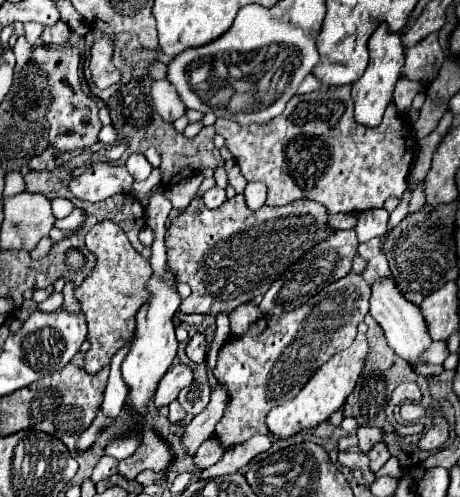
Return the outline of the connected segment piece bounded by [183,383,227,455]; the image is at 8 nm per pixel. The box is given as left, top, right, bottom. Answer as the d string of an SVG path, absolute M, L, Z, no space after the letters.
M217 383L217 387L211 393L211 401L205 407L205 411L201 411L197 417L193 417L193 421L185 427L185 435L183 435L183 443L187 447L187 451L191 455L197 453L199 445L213 435L215 431L215 423L219 423L219 419L223 417L223 411L227 407L227 389L221 387L221 383Z

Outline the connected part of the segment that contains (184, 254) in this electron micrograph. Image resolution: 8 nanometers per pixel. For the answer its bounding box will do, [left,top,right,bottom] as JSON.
[165,195,335,315]

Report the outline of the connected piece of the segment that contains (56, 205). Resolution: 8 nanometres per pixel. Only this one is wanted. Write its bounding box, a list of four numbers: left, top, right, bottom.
[51,197,73,219]

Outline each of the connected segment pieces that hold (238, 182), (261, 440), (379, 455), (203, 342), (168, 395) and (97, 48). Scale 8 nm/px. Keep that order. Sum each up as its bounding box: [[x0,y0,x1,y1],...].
[[224,159,247,194],[201,435,271,479],[369,441,391,471],[187,331,207,363],[153,363,195,407],[89,39,121,89]]

